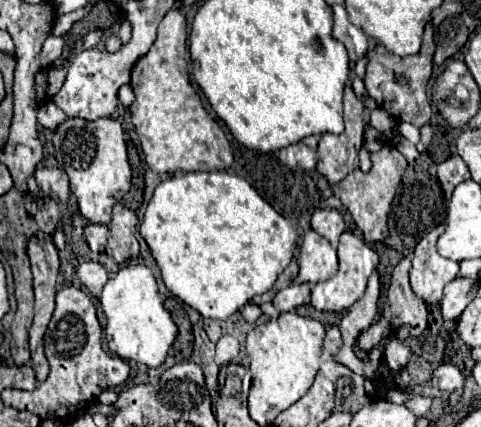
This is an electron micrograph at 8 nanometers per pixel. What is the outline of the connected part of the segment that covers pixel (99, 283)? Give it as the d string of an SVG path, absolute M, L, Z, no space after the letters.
M85 260L85 262L77 264L77 276L89 288L89 292L93 296L99 296L99 292L103 290L103 284L109 278L105 268L99 262L91 262L91 260Z

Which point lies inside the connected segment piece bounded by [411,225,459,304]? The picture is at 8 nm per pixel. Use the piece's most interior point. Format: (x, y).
(430, 272)

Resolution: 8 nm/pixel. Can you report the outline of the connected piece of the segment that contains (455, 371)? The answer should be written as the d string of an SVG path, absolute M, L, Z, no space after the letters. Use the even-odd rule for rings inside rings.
M441 364L435 372L433 372L433 386L439 388L441 392L455 392L463 388L465 376L461 376L459 368L455 368L453 364Z

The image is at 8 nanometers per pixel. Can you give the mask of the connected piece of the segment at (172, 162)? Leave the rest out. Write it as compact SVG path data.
M179 8L165 14L159 24L157 40L131 72L135 102L131 104L131 122L135 124L145 162L153 172L195 172L223 170L233 164L233 150L221 126L205 112L189 80L187 64L187 20Z

